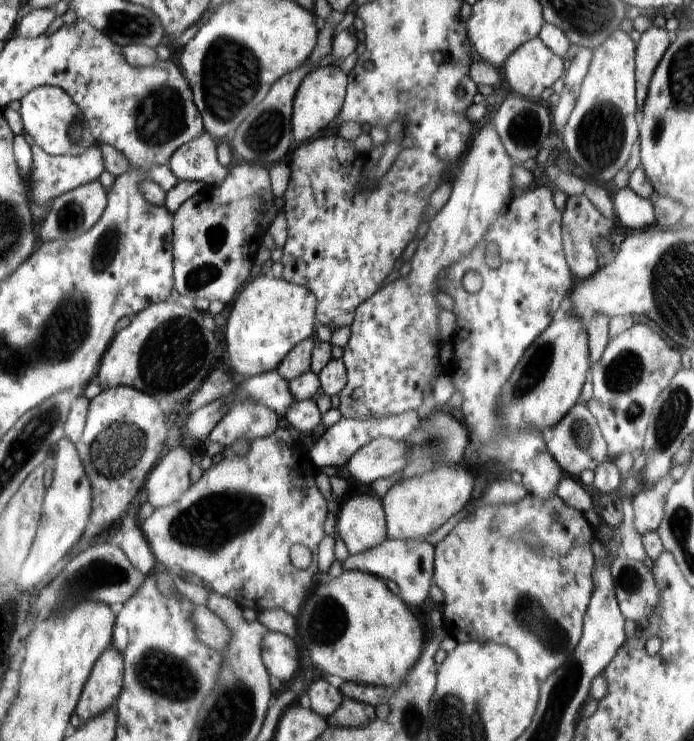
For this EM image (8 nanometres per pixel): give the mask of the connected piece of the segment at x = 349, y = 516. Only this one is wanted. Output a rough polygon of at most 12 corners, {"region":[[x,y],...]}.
{"region":[[352,493],[336,514],[350,555],[387,539],[381,500]]}

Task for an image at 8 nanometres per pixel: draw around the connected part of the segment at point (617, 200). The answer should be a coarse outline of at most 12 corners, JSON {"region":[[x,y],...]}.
{"region":[[630,187],[613,196],[616,218],[631,230],[656,225],[653,204]]}

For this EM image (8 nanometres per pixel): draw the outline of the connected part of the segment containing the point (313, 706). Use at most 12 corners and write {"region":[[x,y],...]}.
{"region":[[325,677],[306,693],[310,709],[324,719],[341,706],[337,682]]}

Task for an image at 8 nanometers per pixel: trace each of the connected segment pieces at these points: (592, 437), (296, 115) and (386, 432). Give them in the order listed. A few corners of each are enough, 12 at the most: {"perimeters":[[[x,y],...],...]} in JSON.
{"perimeters":[[[583,402],[552,429],[547,446],[562,472],[611,461],[597,418]],[[335,65],[306,74],[294,97],[294,140],[308,142],[342,110]],[[416,412],[343,416],[314,441],[318,468],[348,464],[370,440],[404,441]]]}

